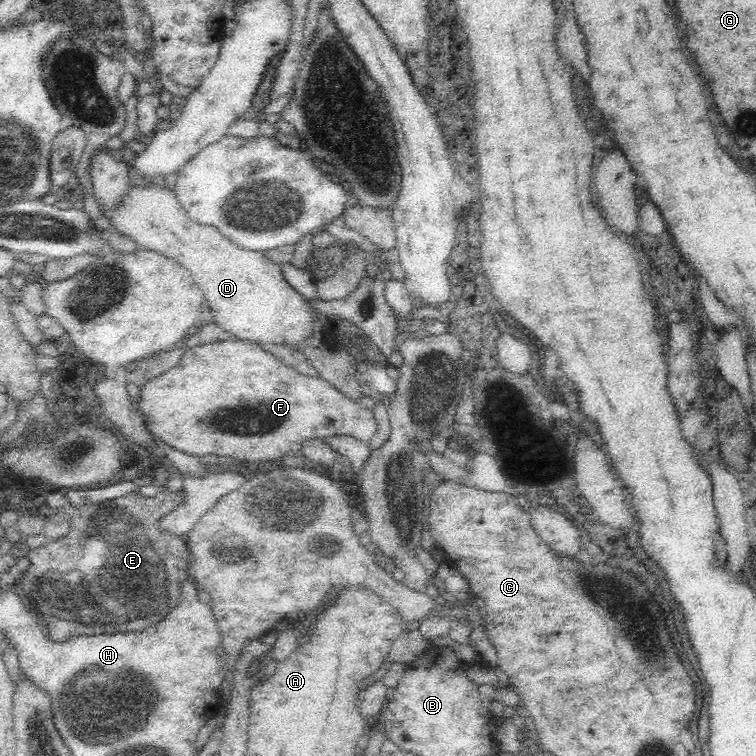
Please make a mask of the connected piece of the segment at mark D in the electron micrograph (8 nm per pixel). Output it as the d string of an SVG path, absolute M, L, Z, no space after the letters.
M150 181L144 182L143 184L137 186L130 185L126 200L124 200L124 202L122 202L122 204L120 204L116 210L112 210L112 212L106 212L105 216L106 218L110 219L113 228L115 228L117 232L122 232L123 236L126 236L132 241L136 242L139 248L154 251L161 255L164 254L164 256L168 256L169 259L180 263L184 269L192 274L197 286L203 290L204 300L206 300L210 306L209 318L214 316L214 322L218 325L218 327L230 333L232 338L234 338L234 336L236 336L236 338L242 338L242 340L244 340L244 338L248 338L248 342L258 342L258 344L260 344L260 342L272 342L272 344L278 344L278 346L284 346L299 351L303 345L308 345L305 344L305 342L313 337L313 325L316 324L314 322L318 320L315 315L316 312L313 310L312 305L309 303L308 299L304 298L297 290L294 290L294 288L288 284L288 281L282 274L281 265L274 263L274 261L266 257L263 251L249 251L240 248L212 226L201 226L200 224L193 222L186 214L186 211L182 208L182 205L178 202L175 193L164 188L162 183L152 183Z

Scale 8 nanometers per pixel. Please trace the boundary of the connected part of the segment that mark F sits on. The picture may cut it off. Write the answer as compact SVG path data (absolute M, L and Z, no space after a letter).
M226 340L226 342L218 342L218 344L201 344L200 346L194 346L190 348L184 358L182 358L182 364L174 366L168 374L160 374L158 378L154 378L152 382L144 384L140 388L140 408L144 418L146 418L145 424L148 424L147 428L150 428L151 434L154 434L156 438L166 443L168 446L191 454L192 456L201 457L206 454L218 454L222 452L222 456L236 456L238 460L270 460L270 462L280 463L283 458L280 456L286 456L291 451L290 446L294 442L296 448L300 446L300 442L304 442L312 439L323 439L332 435L348 435L353 436L360 442L370 442L371 438L376 434L378 430L378 423L376 422L373 408L368 408L363 405L359 400L352 400L344 394L338 391L338 388L332 386L328 381L322 380L319 376L306 376L299 372L294 372L290 366L284 366L276 356L272 356L270 352L264 352L260 346L256 344L244 344L244 342L238 342L238 340Z

